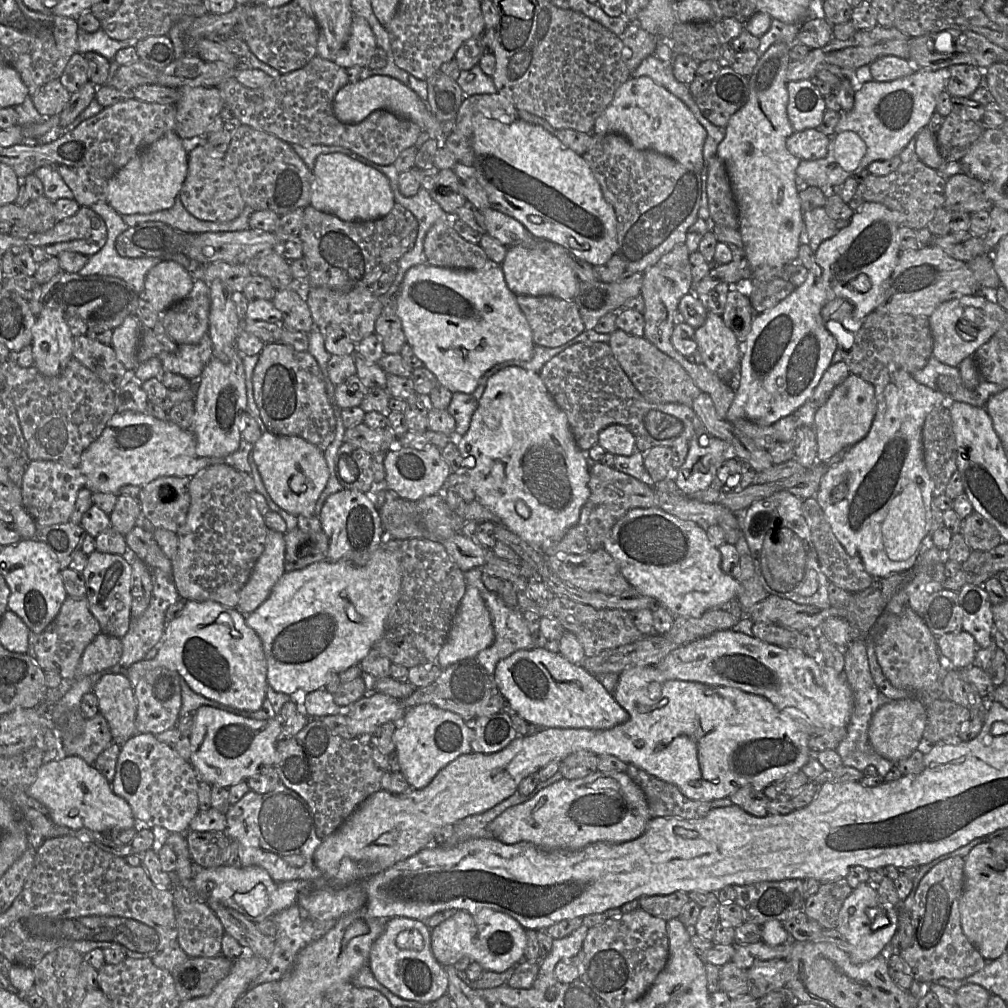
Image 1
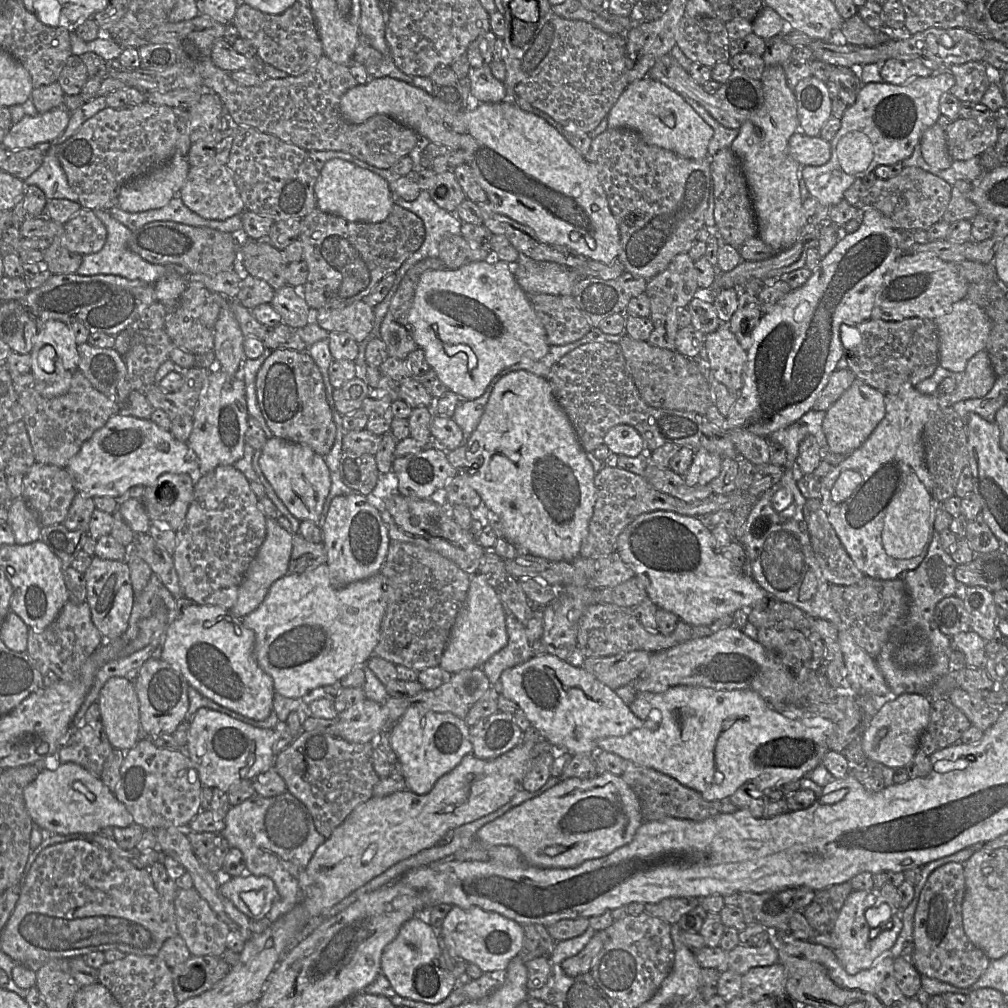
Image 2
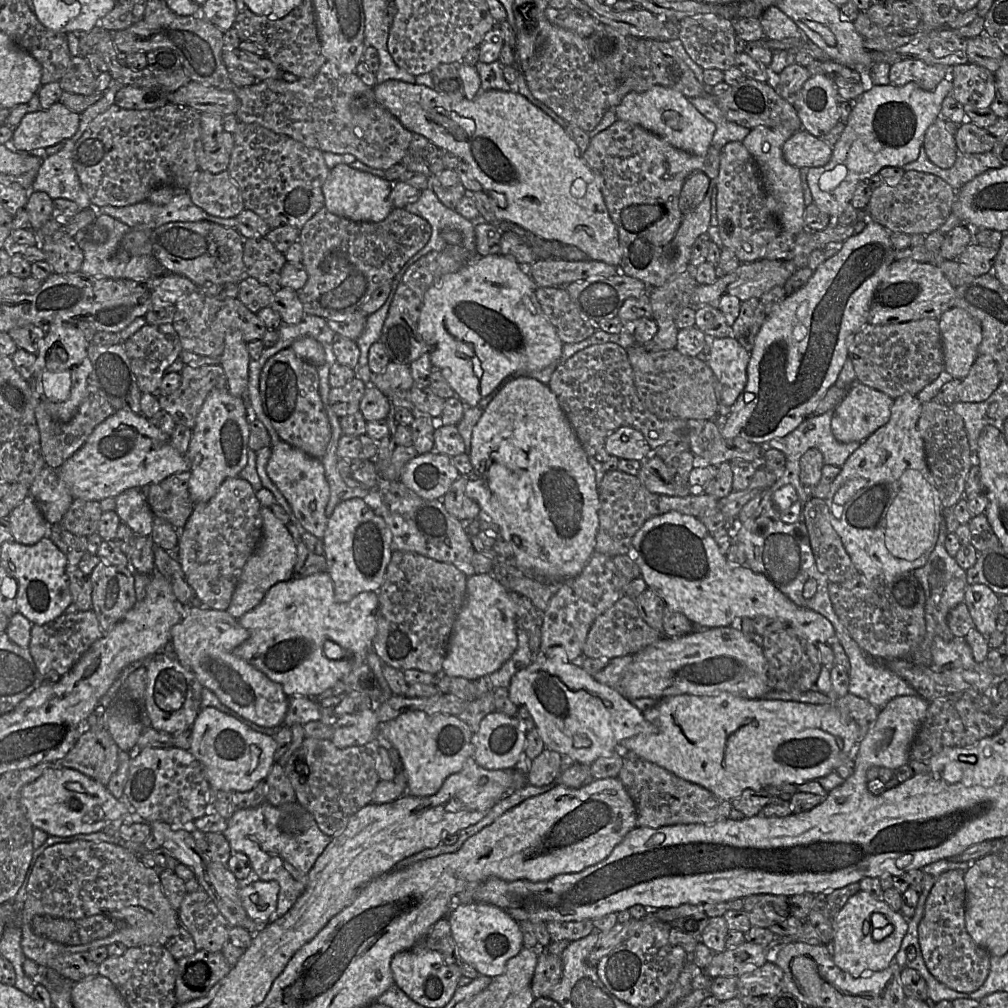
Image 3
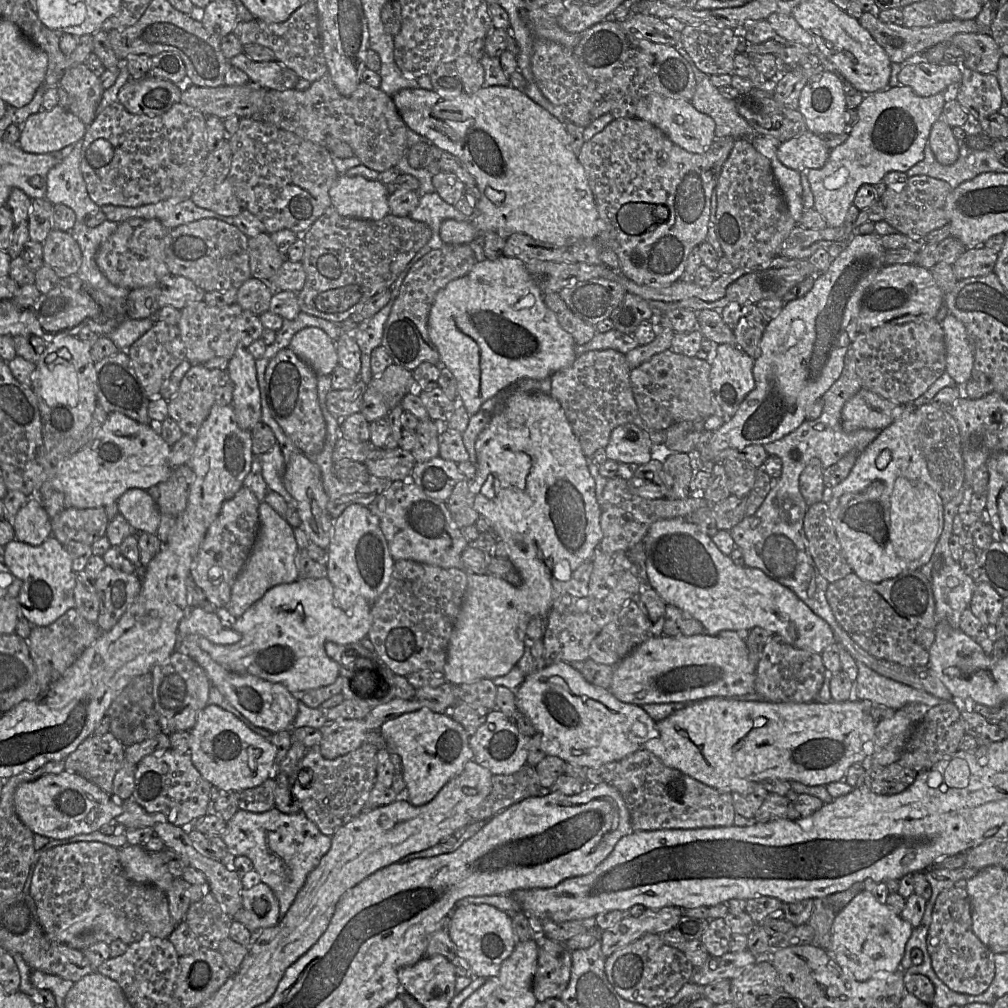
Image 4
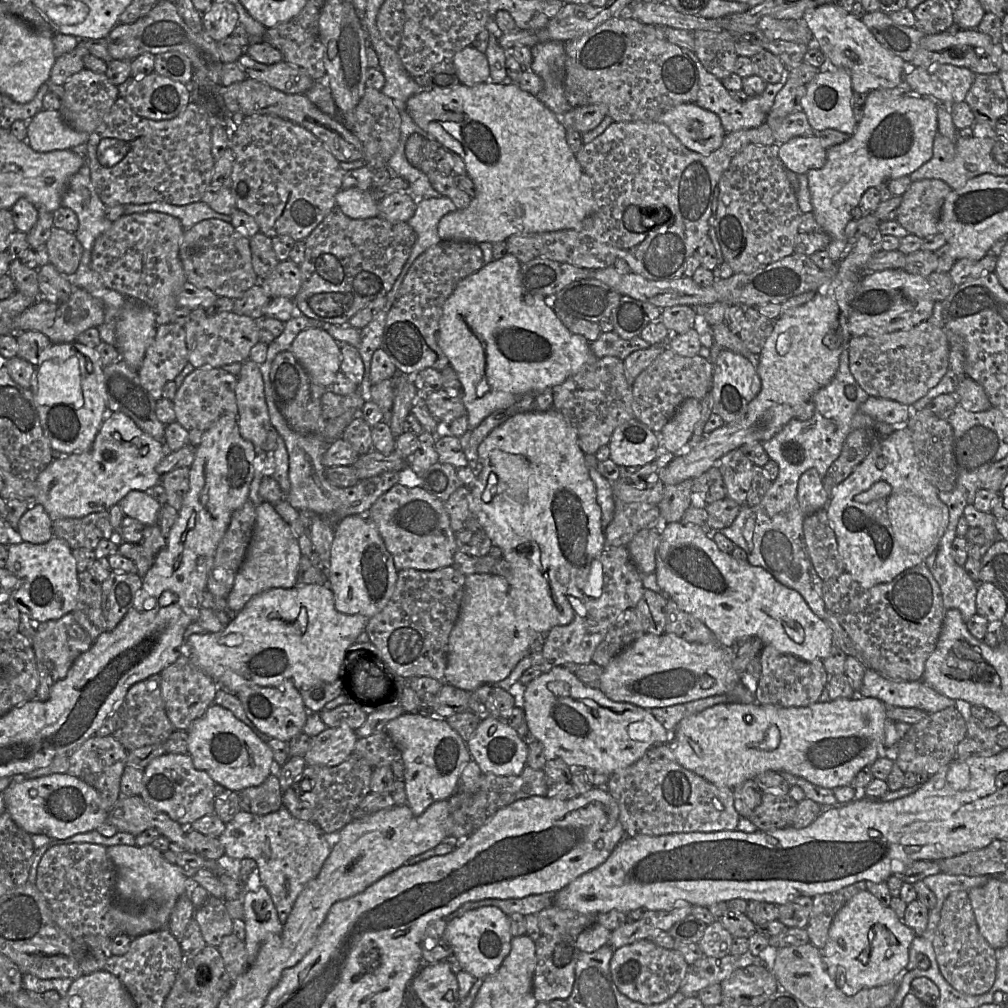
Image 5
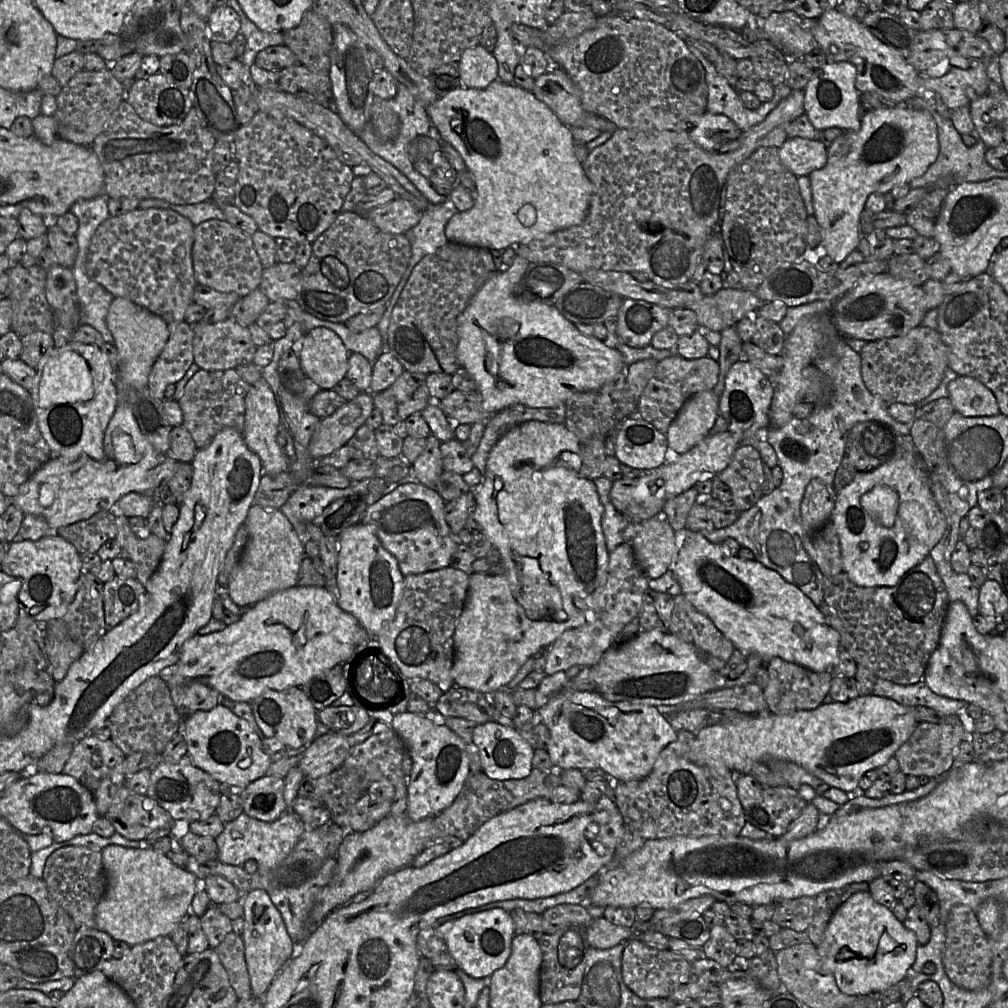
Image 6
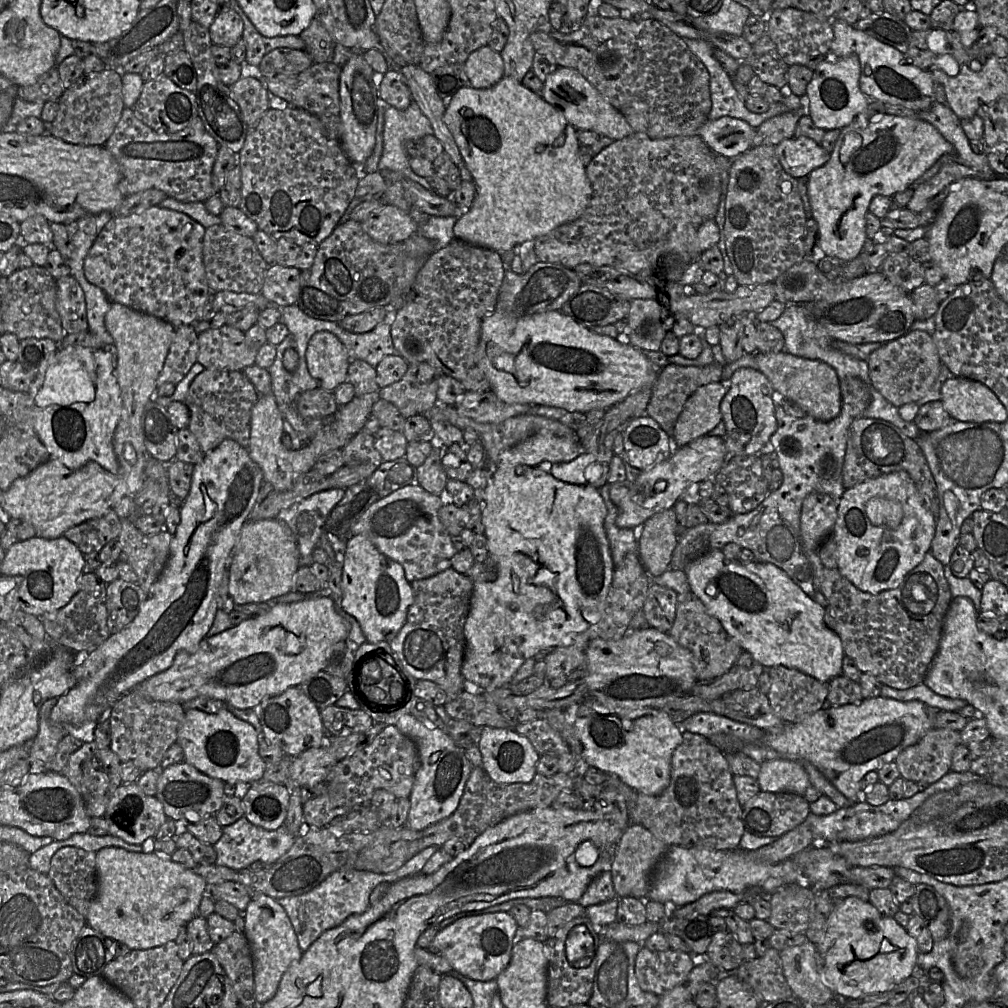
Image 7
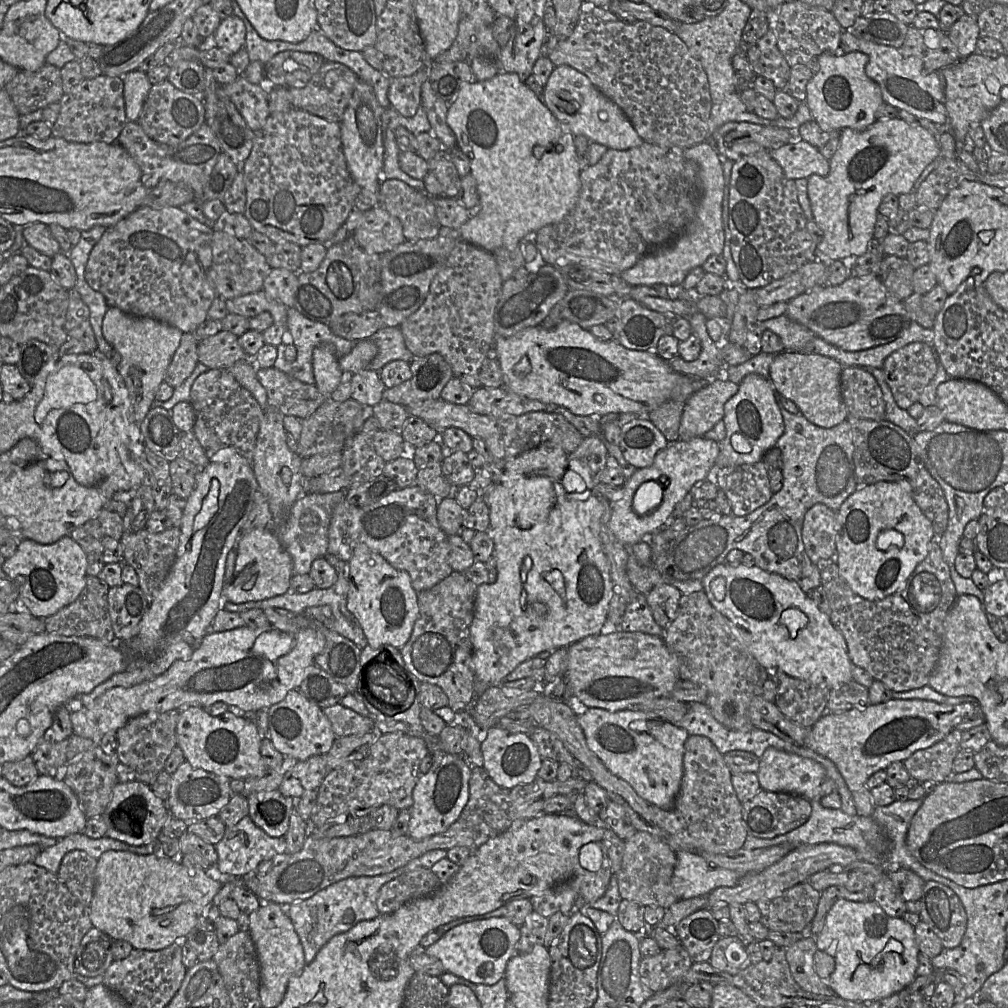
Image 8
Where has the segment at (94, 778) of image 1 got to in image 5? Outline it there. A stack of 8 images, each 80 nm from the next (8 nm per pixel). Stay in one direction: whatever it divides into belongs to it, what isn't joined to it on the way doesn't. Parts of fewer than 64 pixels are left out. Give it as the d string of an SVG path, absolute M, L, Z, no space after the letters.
M56 773L23 782L11 782L4 793L6 811L24 831L64 840L79 833L96 830L107 821L107 811L98 792L79 778Z

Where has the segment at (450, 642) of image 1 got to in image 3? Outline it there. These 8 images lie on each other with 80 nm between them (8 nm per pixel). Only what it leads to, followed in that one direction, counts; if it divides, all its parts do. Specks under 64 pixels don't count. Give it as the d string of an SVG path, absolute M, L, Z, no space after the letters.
M489 574L469 576L464 603L448 640L443 673L471 681L486 677L510 659L517 645L516 614L508 591Z

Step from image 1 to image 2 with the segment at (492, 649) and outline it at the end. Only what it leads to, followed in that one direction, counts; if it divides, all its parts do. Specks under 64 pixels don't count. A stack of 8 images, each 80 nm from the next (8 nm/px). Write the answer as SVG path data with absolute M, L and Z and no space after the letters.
M505 610L505 624L508 636L506 646L491 656L482 666L491 687L495 688L499 695L501 694L501 673L533 657L526 627L509 610Z

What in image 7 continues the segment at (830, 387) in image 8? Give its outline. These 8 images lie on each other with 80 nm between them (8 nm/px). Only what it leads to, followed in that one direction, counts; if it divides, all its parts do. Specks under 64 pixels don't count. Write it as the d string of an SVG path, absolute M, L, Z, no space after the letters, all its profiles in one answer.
M785 350L778 353L755 353L757 369L770 381L783 398L797 403L807 415L822 422L836 418L842 407L839 378L836 371L820 360L792 355Z

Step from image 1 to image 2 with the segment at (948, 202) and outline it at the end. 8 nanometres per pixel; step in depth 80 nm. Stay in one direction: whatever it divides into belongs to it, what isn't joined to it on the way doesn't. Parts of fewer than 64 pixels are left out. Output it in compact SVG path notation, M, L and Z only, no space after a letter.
M958 180L952 185L951 199L943 215L949 224L958 220L972 220L978 213L978 207L971 199L974 183Z

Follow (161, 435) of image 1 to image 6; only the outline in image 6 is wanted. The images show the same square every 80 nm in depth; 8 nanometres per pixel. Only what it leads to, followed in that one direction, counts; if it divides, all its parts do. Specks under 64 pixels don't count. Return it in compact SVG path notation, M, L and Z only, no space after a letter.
M118 404L105 431L103 448L105 457L97 461L88 455L82 455L74 461L51 458L42 465L20 487L19 493L10 499L25 514L34 514L46 520L51 530L86 520L101 511L116 510L117 501L130 492L143 493L149 489L148 471L157 466L164 455L158 453L139 429L137 420L128 405Z

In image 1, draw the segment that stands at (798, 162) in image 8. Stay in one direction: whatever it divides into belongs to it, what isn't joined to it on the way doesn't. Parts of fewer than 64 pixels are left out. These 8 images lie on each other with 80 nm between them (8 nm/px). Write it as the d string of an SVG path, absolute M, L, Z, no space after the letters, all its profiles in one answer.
M818 129L794 132L786 142L787 150L800 160L824 158L828 151L829 137Z

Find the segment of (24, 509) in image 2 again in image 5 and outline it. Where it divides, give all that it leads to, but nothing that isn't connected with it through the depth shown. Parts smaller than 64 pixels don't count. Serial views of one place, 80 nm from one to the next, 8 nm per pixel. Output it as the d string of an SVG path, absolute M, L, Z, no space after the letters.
M32 502L21 516L15 531L24 542L43 544L54 536L52 522L44 507Z

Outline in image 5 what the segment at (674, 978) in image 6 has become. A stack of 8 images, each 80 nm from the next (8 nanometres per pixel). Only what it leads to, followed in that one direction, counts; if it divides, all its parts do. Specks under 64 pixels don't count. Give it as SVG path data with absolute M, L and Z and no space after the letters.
M639 940L615 949L610 961L610 972L618 990L629 999L642 1004L658 1004L676 994L690 965L676 949L666 949L651 940Z

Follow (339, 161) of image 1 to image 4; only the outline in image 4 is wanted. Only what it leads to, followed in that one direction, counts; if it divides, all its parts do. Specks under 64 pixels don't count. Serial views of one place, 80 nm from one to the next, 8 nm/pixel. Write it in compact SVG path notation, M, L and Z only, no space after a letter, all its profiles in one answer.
M339 175L329 190L331 206L343 217L380 220L389 214L389 192L379 180Z

